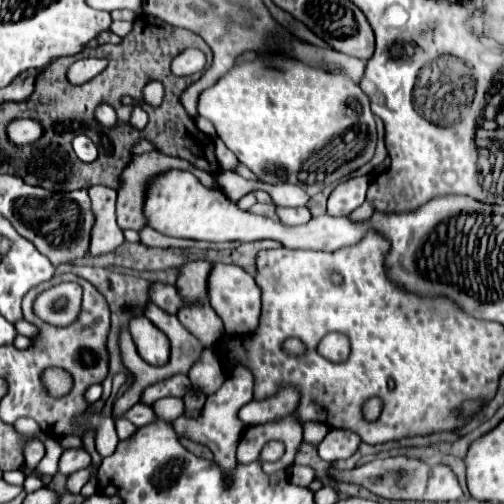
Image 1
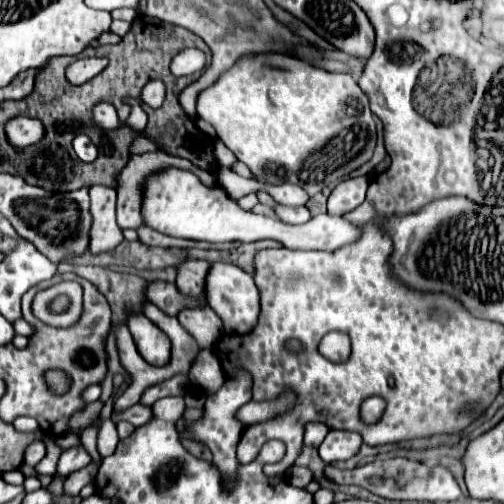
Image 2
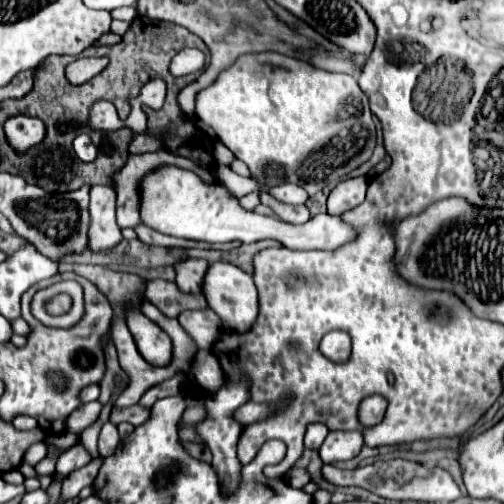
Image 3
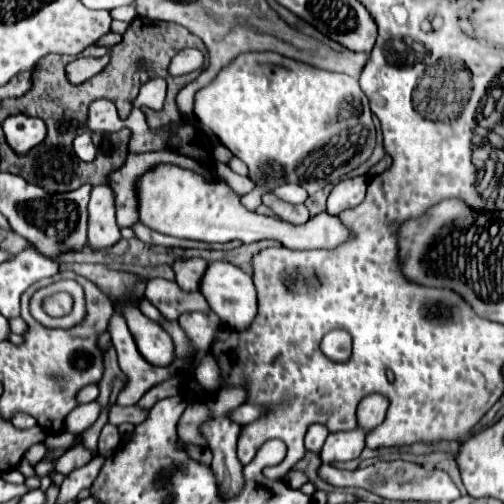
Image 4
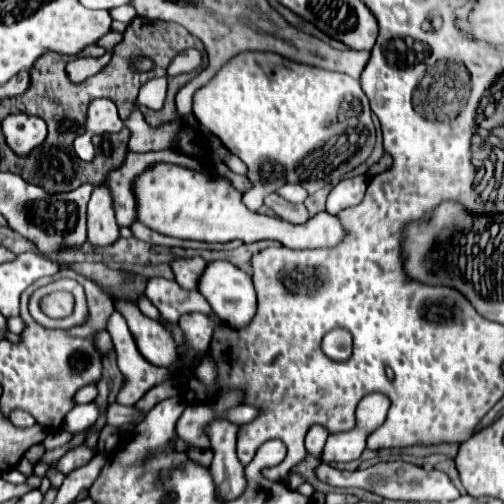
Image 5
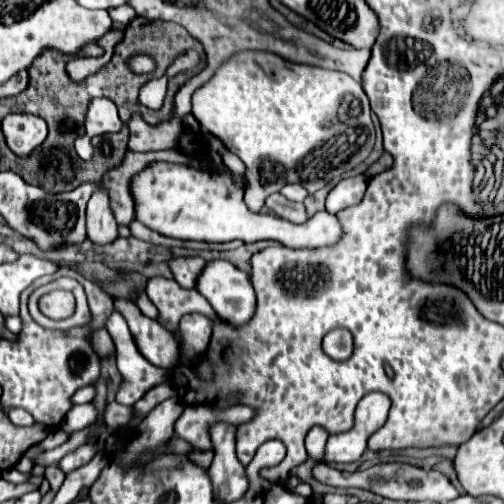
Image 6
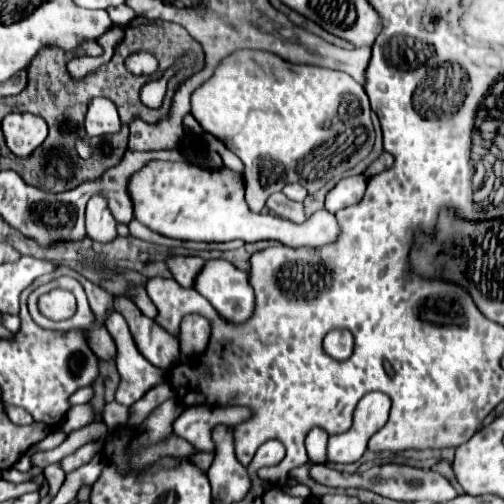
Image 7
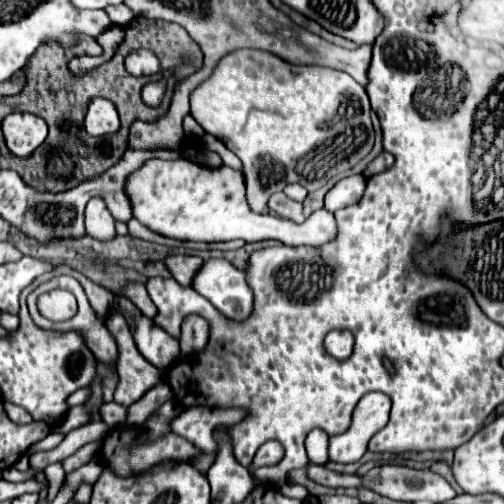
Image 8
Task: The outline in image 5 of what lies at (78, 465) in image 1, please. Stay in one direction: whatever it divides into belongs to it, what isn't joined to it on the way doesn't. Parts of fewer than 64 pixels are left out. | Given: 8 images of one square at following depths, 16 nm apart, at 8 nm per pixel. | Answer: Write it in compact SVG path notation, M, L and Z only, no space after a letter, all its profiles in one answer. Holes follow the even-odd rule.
M76 446L76 448L72 448L70 452L66 452L58 462L56 462L56 470L60 470L62 474L70 474L72 470L76 470L76 468L80 468L80 466L84 466L84 464L88 464L90 460L92 460L92 456L94 456L94 452L88 448L88 446Z

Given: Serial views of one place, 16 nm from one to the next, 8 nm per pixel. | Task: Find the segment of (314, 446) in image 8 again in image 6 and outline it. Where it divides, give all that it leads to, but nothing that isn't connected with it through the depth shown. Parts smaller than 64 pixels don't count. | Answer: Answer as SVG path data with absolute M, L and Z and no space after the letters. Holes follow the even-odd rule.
M314 426L308 434L306 434L306 450L312 458L322 462L322 454L324 454L324 444L326 444L328 432L322 426Z

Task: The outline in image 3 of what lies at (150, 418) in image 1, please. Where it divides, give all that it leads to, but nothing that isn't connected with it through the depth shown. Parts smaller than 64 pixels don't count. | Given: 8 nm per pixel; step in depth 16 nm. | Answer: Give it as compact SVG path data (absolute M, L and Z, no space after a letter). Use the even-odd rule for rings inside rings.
M140 404L130 406L130 408L124 408L124 410L112 408L112 414L110 414L112 424L130 422L130 424L134 424L134 426L140 426L140 424L144 424L148 418L150 418L150 408L144 408L144 406L140 406Z

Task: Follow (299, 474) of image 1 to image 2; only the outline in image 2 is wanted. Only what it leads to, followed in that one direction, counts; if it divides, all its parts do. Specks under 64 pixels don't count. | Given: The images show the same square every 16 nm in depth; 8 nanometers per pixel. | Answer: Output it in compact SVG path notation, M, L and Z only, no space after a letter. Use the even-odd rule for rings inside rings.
M292 466L288 470L288 478L290 478L290 484L294 484L294 486L308 486L312 482L314 474L306 466Z

